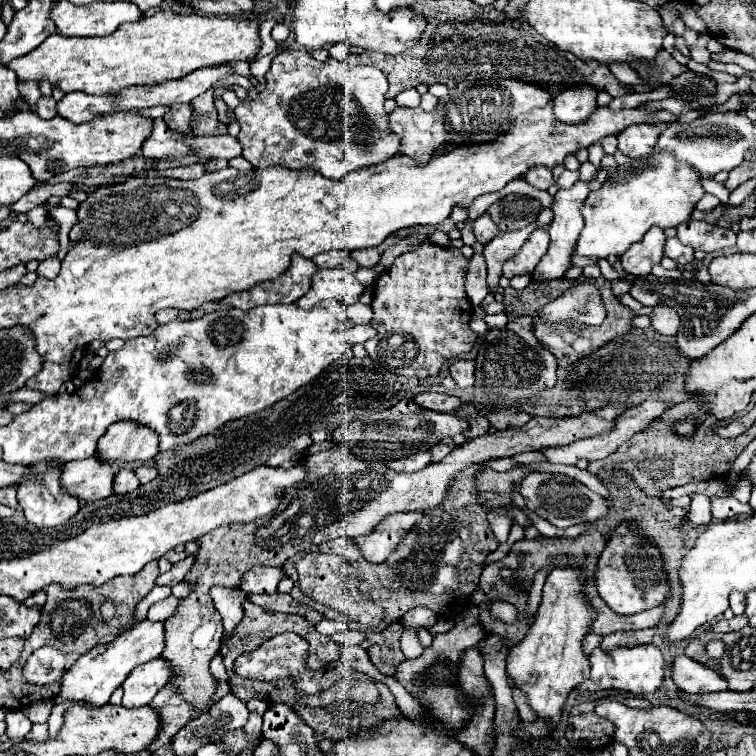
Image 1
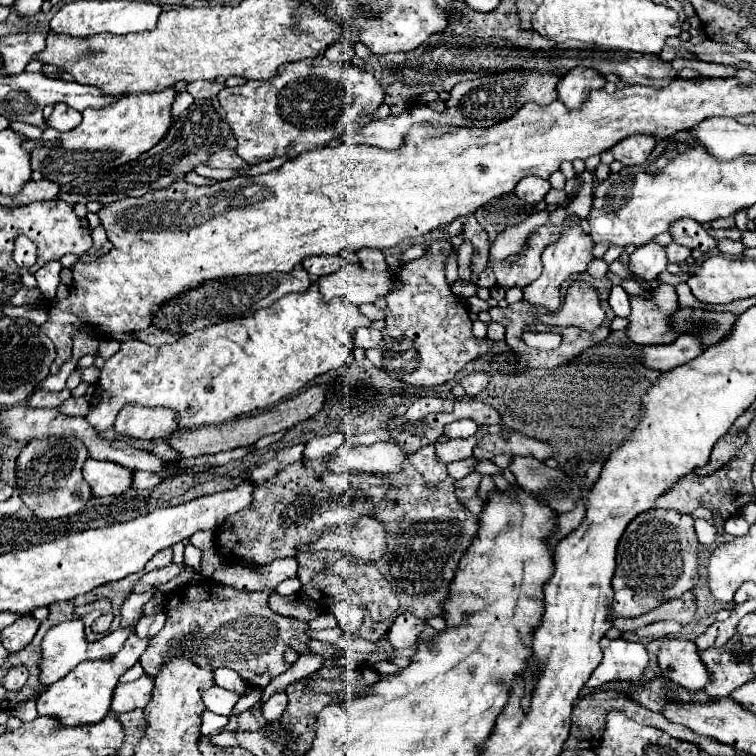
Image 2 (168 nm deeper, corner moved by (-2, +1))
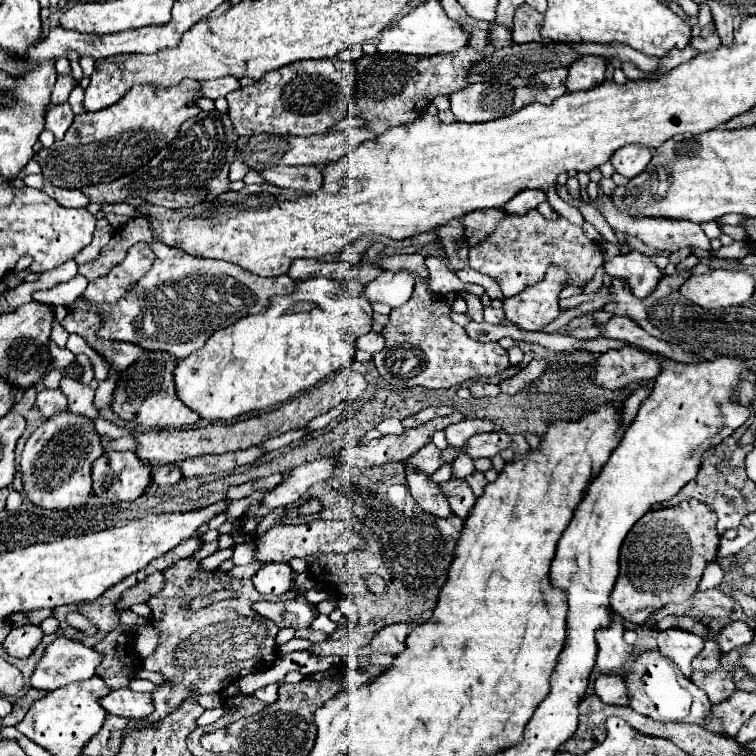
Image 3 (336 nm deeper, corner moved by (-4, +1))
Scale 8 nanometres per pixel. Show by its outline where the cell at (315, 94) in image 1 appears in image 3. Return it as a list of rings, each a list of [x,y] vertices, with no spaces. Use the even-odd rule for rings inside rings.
[[[335,59],[297,61],[279,71],[269,71],[251,87],[241,87],[227,95],[227,115],[237,135],[317,135],[329,133],[347,117],[353,103],[355,67]]]

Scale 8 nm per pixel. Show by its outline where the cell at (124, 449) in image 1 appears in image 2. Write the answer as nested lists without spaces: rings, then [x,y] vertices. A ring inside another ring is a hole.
[[[125,405],[115,419],[115,431],[119,435],[129,435],[145,441],[161,441],[171,437],[177,429],[177,411],[167,407]]]

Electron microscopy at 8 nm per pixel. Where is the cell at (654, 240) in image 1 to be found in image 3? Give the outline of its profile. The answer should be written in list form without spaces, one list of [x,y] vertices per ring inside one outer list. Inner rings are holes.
[[[631,251],[627,255],[617,255],[605,263],[605,273],[611,277],[627,279],[631,291],[643,299],[647,297],[661,279],[661,271],[651,257],[641,251]]]

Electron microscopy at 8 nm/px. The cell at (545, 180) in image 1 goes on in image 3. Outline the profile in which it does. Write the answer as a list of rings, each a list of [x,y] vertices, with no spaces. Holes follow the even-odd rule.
[[[525,189],[525,191],[517,193],[511,201],[507,201],[507,205],[503,205],[503,209],[507,213],[523,215],[523,213],[535,209],[543,201],[545,201],[545,193],[543,191],[539,191],[539,189]]]

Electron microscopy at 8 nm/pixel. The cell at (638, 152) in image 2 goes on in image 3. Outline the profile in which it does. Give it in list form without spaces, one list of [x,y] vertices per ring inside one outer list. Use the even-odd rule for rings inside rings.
[[[627,145],[627,147],[621,147],[619,151],[613,153],[611,165],[615,167],[617,173],[631,179],[647,167],[647,163],[651,161],[651,153],[653,153],[653,149],[649,149],[649,147]]]

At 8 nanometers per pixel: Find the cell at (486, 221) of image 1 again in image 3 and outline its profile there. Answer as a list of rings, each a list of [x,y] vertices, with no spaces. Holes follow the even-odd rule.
[[[461,221],[457,223],[447,223],[443,227],[437,227],[435,233],[439,235],[439,241],[443,243],[443,249],[449,255],[451,267],[453,271],[459,271],[463,267],[467,267],[469,263],[469,243],[465,237],[465,227],[461,225]]]

